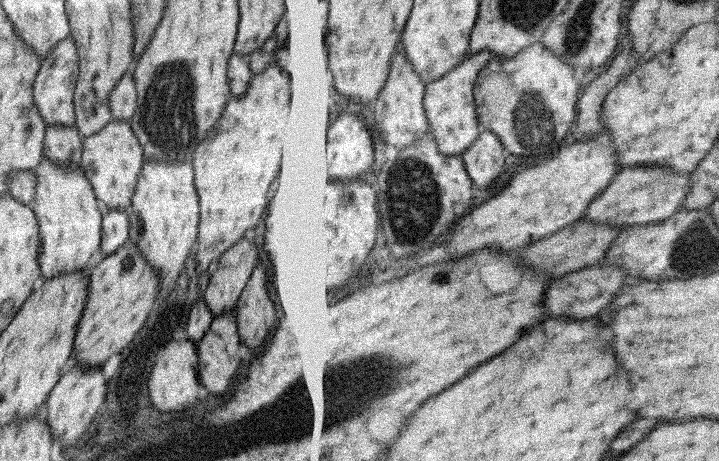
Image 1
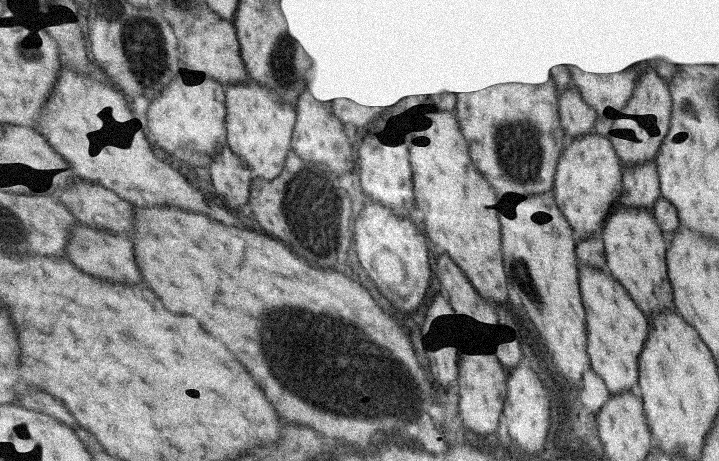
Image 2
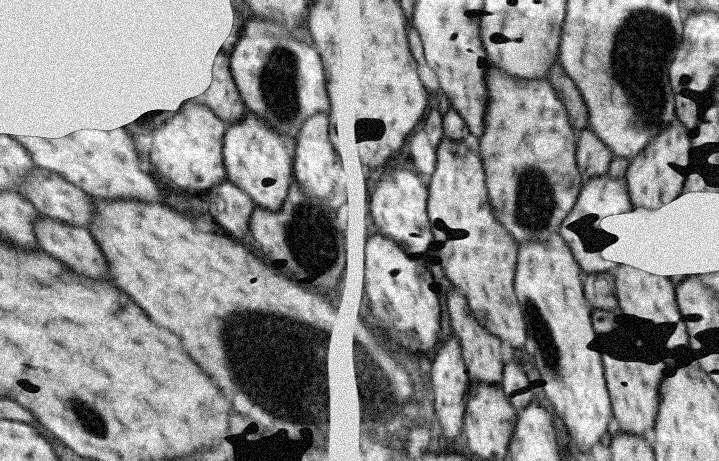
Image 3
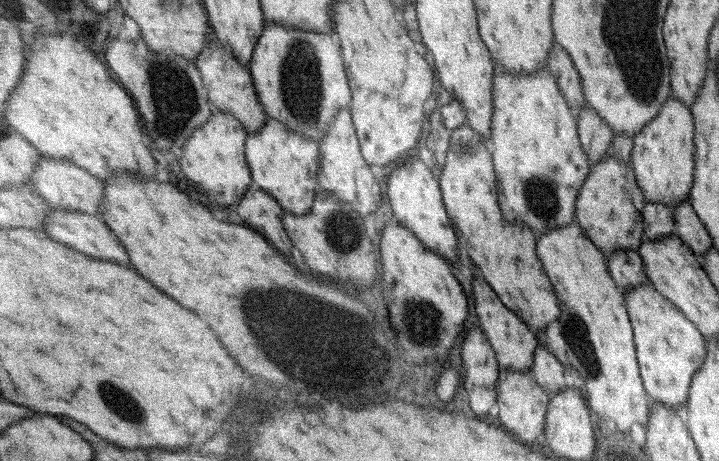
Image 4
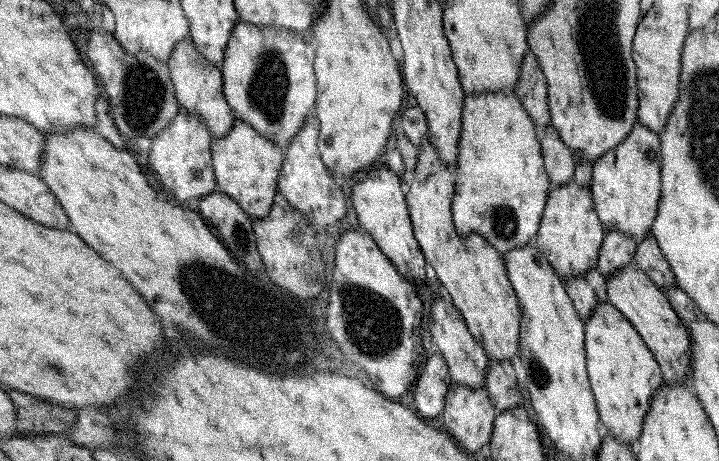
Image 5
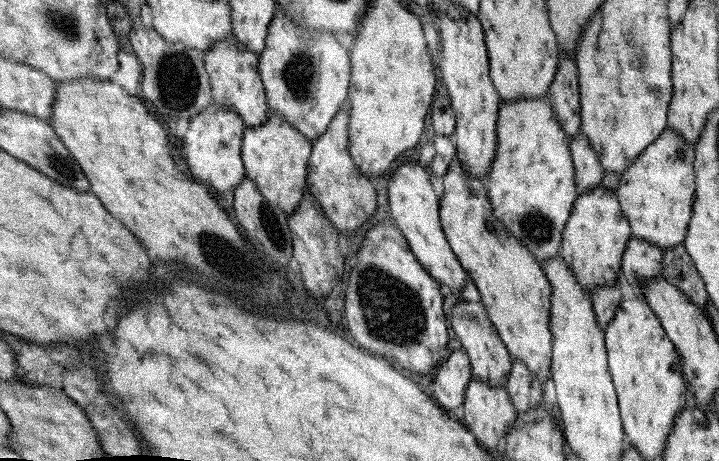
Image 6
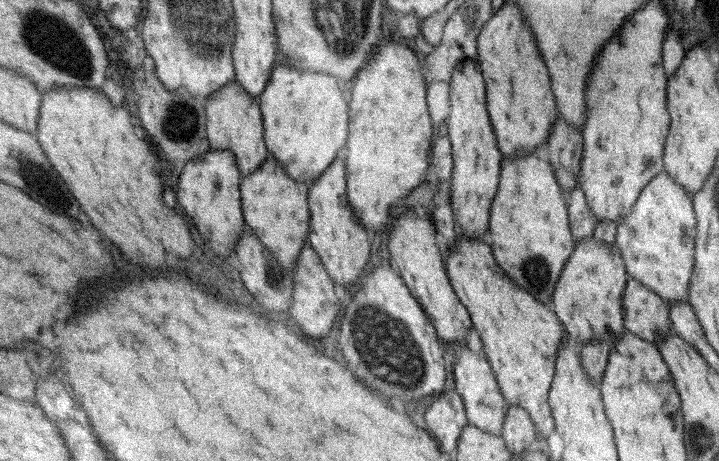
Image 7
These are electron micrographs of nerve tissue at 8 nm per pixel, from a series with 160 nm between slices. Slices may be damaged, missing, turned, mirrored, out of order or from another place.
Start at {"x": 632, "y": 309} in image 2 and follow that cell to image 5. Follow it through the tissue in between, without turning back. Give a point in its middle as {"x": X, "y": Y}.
{"x": 624, "y": 377}

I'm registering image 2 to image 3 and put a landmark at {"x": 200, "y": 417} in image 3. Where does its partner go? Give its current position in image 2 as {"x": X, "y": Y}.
{"x": 213, "y": 398}

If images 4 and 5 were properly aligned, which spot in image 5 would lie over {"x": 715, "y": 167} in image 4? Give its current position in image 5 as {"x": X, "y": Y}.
{"x": 681, "y": 182}

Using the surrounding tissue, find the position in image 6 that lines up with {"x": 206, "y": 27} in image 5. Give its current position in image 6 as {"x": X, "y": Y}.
{"x": 247, "y": 3}

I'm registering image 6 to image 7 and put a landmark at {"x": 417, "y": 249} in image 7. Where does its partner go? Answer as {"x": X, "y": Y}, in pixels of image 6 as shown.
{"x": 414, "y": 216}

